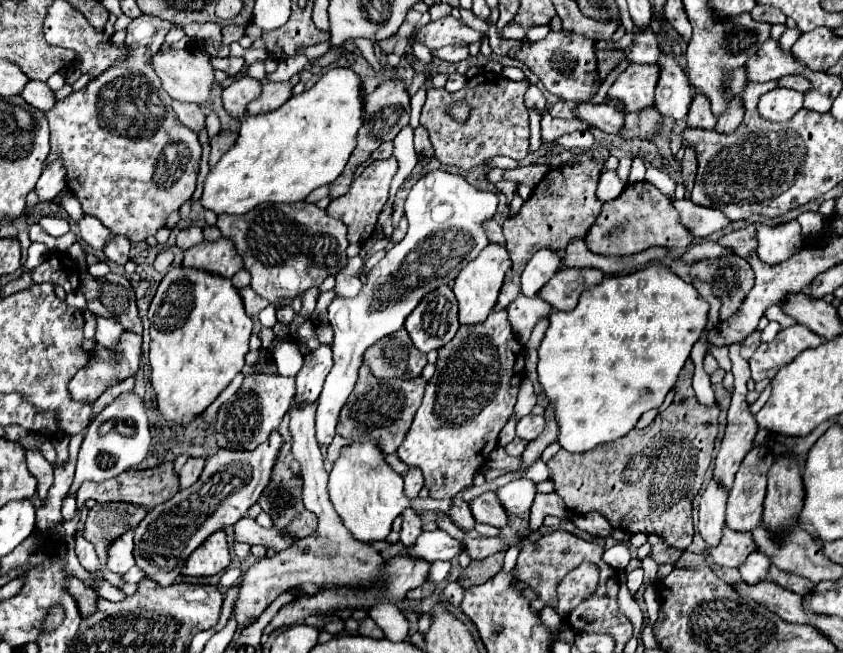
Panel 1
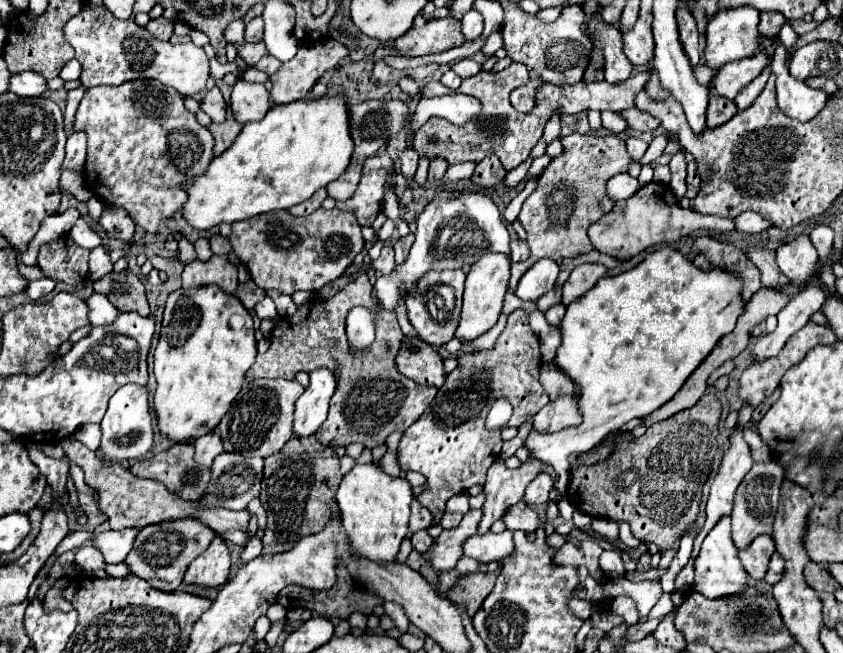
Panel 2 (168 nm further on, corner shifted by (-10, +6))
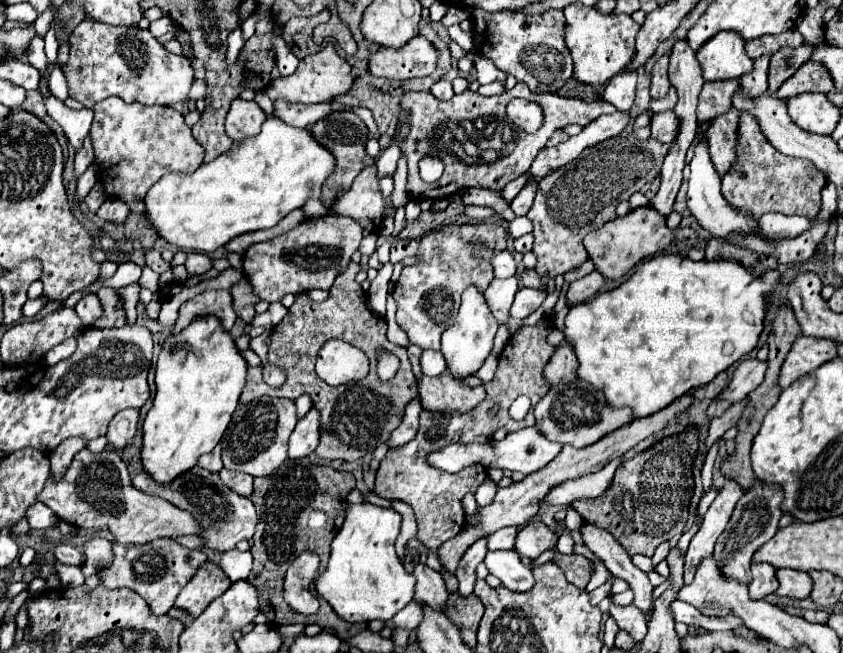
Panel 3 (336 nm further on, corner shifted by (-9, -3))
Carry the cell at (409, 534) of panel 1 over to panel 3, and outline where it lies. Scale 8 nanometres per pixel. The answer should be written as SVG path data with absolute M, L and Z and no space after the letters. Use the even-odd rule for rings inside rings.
M415 560L413 576L417 578L415 600L423 602L423 604L429 604L435 610L443 610L443 604L445 604L449 592L445 590L445 580L443 580L441 572L429 568L421 560Z

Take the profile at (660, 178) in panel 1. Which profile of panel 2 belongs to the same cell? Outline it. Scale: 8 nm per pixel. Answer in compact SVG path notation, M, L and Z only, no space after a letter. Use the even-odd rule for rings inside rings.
M746 211L740 217L736 217L736 227L738 227L738 231L744 231L744 233L762 233L762 231L768 231L772 227L772 223L766 217L762 217L760 213Z

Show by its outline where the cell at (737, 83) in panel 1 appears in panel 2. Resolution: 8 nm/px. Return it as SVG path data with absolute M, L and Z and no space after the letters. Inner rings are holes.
M700 65L700 67L696 67L694 69L694 75L696 75L696 81L700 83L700 85L708 85L710 81L712 81L712 77L714 77L714 69L708 69L706 65Z

